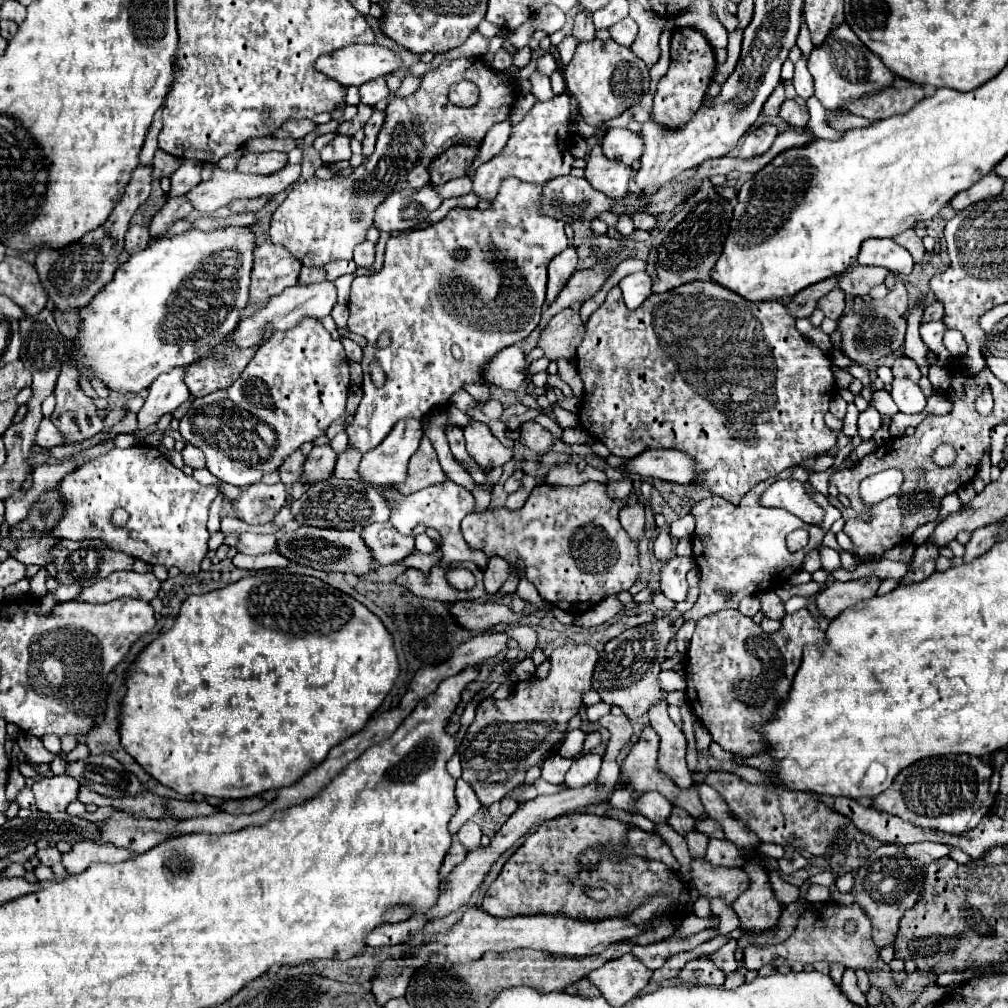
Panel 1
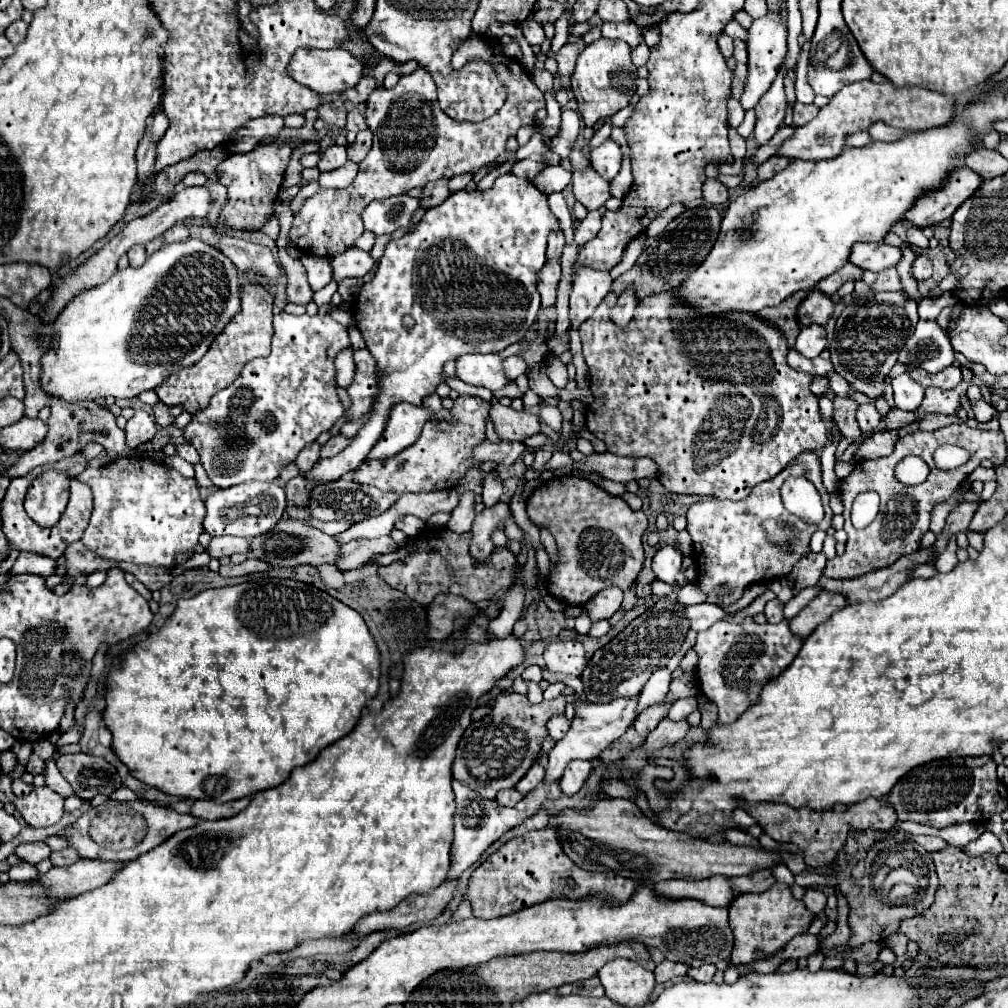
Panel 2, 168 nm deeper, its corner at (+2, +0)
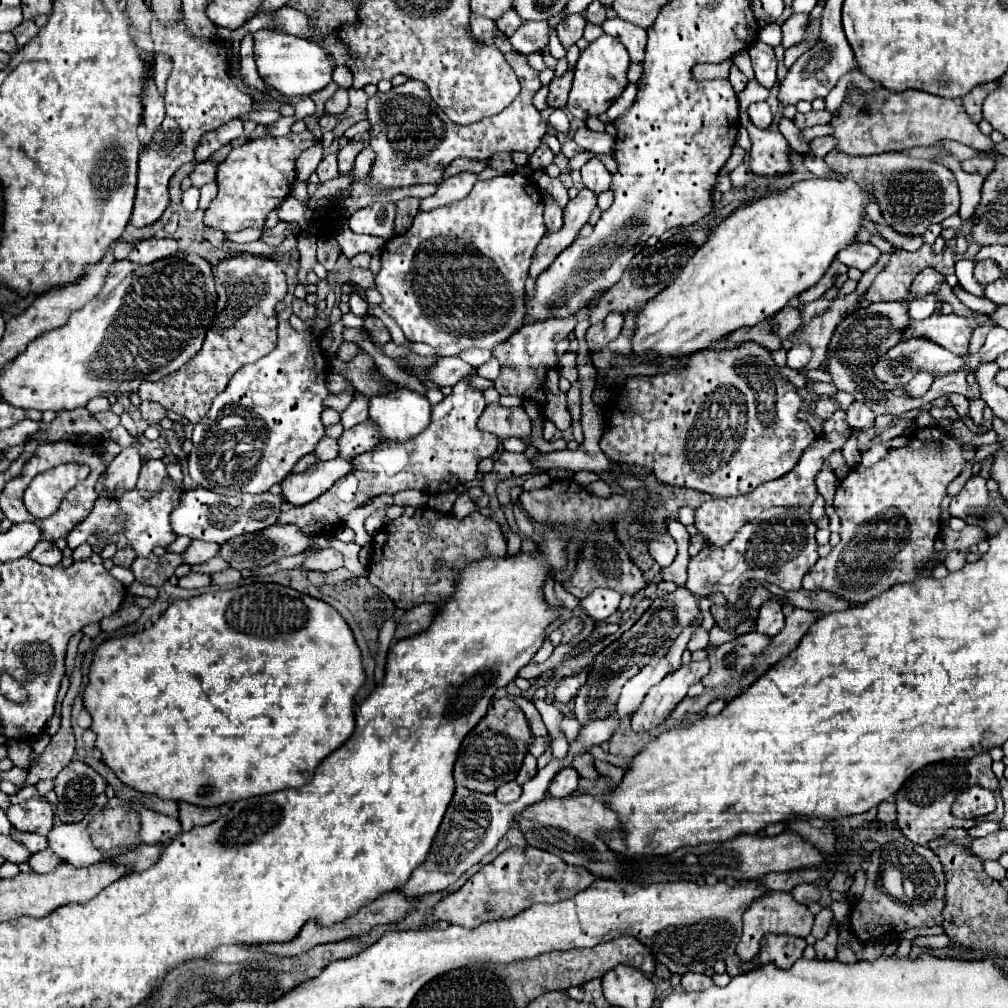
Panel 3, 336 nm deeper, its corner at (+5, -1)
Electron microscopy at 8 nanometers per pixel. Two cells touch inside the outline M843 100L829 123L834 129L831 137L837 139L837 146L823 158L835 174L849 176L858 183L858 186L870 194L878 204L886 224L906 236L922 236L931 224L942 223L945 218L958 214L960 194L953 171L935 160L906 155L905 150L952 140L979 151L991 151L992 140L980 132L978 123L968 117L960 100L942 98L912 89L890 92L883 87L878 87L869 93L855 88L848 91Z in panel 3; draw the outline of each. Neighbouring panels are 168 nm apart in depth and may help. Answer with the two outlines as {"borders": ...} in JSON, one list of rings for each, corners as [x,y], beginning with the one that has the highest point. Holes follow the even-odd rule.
{"borders":[[[[878,87],[873,92],[862,89],[848,91],[840,108],[833,113],[829,123],[834,129],[831,137],[837,139],[835,150],[850,156],[872,156],[885,152],[903,151],[930,146],[939,141],[952,140],[979,151],[991,151],[993,142],[980,132],[978,123],[972,121],[960,100],[908,89],[890,92]]],[[[832,149],[824,161],[837,175],[846,175],[870,194],[880,207],[882,218],[896,232],[922,236],[931,224],[958,214],[960,194],[953,171],[932,159],[914,158],[905,152],[892,151],[872,156],[850,156]]]]}

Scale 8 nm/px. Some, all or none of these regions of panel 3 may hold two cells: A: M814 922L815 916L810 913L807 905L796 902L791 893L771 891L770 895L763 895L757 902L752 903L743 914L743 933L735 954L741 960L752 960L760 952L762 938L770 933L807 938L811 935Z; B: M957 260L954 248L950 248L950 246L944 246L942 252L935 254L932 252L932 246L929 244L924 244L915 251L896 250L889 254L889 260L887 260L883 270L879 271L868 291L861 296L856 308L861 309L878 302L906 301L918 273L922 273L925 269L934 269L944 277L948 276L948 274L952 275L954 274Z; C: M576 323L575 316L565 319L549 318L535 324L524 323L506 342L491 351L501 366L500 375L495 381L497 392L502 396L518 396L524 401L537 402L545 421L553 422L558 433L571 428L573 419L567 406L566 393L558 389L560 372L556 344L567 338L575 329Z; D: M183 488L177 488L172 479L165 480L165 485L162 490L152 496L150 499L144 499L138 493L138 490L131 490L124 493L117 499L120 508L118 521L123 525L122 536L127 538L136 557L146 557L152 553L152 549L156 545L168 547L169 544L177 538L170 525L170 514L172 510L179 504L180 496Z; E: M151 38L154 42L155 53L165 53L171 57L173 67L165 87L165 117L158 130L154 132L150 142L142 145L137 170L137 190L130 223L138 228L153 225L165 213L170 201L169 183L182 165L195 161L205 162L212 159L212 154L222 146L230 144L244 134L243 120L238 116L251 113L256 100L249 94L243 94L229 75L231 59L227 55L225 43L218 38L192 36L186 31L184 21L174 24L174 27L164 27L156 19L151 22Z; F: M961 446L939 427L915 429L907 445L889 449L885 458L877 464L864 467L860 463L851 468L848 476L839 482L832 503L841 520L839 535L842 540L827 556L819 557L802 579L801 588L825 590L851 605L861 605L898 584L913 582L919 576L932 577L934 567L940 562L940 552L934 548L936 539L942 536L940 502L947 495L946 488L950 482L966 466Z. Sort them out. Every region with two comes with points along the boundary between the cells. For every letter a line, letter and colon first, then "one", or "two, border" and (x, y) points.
A: one
B: one
C: one
D: one
E: two, border (237, 118), (230, 119), (215, 129), (206, 131), (200, 137), (194, 150), (194, 160)
F: one

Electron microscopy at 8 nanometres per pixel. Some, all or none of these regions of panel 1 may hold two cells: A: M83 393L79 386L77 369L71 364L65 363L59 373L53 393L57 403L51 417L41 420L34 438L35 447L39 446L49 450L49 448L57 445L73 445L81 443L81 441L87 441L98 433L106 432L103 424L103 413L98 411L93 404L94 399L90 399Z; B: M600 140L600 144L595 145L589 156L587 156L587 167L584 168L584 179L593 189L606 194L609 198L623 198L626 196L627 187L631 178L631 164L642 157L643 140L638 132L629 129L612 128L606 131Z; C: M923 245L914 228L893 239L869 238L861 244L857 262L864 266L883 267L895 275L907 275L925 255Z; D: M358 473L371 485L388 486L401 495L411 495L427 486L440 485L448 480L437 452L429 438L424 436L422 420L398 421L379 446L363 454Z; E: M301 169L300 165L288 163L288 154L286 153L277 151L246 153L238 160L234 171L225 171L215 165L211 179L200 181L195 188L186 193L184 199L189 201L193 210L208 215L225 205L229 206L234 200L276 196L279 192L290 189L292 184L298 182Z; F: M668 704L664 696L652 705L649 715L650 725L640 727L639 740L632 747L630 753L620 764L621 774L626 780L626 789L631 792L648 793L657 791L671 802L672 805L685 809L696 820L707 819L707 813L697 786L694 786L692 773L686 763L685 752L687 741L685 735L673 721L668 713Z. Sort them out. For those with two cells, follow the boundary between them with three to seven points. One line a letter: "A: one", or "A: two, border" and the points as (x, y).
A: two, border (50, 418), (49, 420), (61, 433), (64, 444)
B: two, border (600, 143), (602, 152), (608, 158), (619, 160), (629, 166)
C: two, border (892, 240), (900, 244), (911, 255), (914, 263)
D: two, border (423, 435), (417, 448), (408, 460), (405, 479), (401, 483), (390, 486)
E: two, border (287, 162), (276, 172), (265, 175), (235, 170)
F: two, border (650, 724), (659, 738), (655, 767), (681, 788), (694, 786)

